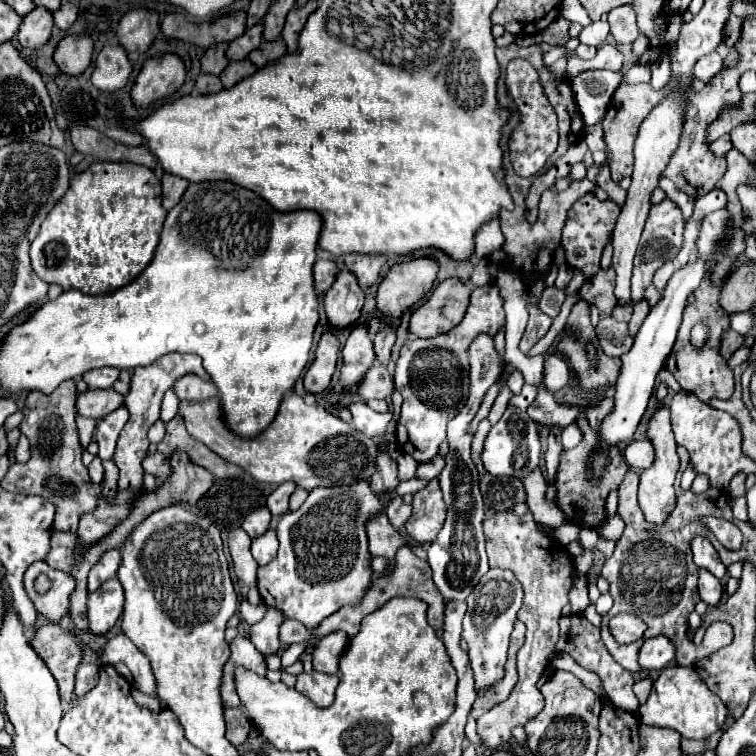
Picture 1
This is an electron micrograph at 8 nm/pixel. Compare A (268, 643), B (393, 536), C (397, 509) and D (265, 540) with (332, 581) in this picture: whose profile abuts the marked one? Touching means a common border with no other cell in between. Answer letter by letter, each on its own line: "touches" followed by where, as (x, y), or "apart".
A: touches (281, 612)
B: touches (366, 532)
C: touches (389, 502)
D: touches (276, 552)

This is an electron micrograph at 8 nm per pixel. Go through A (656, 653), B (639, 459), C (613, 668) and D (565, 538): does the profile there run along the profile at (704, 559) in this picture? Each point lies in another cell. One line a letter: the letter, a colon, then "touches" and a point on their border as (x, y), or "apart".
A: apart
B: apart
C: apart
D: apart

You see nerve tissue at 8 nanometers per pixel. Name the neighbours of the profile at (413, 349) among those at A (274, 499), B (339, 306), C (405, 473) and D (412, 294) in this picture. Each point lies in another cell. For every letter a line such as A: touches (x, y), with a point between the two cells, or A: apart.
A: apart
B: apart
C: touches (411, 456)
D: apart

